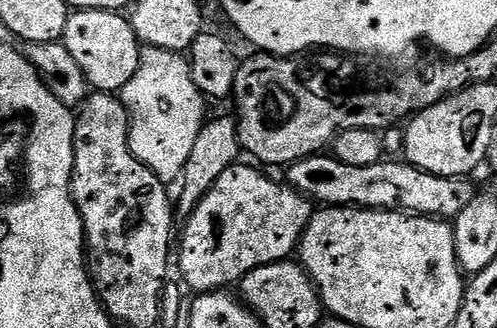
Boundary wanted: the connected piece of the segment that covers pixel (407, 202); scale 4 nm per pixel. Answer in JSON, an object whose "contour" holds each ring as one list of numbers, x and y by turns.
{"contour":[[331,154,311,155,287,168,287,182,309,200,329,207,371,207,377,211,403,211,409,215,427,215,434,219,455,221,462,209,478,194,468,177,442,177,420,171,407,161,374,165,346,165]]}

